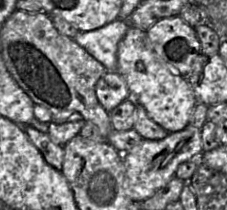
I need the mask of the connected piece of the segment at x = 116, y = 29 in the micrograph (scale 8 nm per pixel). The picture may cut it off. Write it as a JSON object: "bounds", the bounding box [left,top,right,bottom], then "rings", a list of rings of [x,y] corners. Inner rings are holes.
{"bounds":[73,19,128,71],"rings":[[[116,19],[96,30],[79,31],[73,39],[102,63],[107,71],[116,71],[118,45],[128,29],[126,21]]]}

